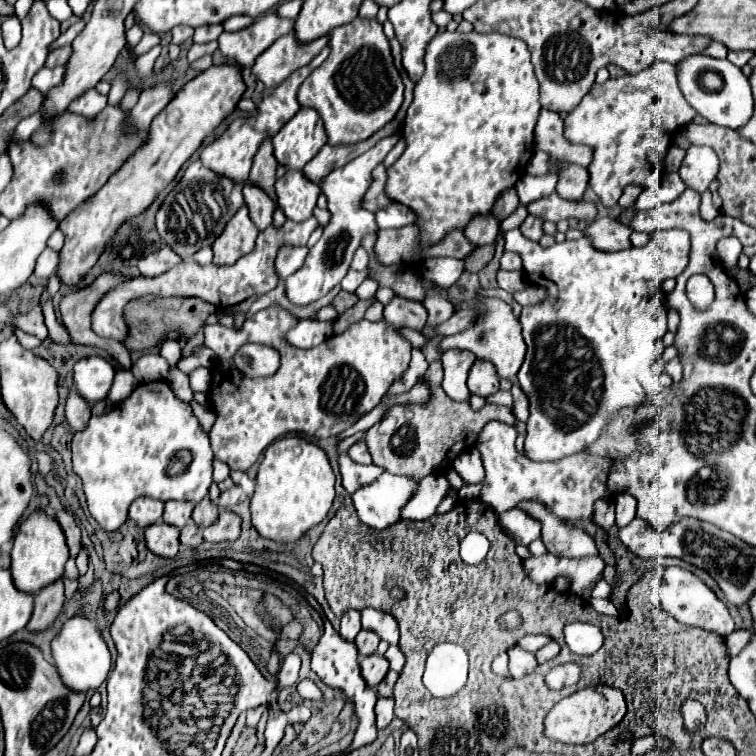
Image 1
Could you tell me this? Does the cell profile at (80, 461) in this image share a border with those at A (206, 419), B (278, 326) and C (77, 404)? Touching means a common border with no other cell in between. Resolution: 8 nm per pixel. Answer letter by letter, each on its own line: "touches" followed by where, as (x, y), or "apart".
A: touches (197, 420)
B: touches (210, 446)
C: touches (86, 427)

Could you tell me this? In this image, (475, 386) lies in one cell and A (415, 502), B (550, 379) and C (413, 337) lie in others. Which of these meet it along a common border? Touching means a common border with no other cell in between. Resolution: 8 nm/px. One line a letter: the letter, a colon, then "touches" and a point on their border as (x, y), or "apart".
A: apart
B: apart
C: apart

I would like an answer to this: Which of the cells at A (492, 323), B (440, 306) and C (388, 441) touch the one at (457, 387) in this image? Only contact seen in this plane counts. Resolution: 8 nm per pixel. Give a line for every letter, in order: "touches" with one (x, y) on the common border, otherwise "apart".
A: touches (461, 349)
B: apart
C: touches (443, 388)

